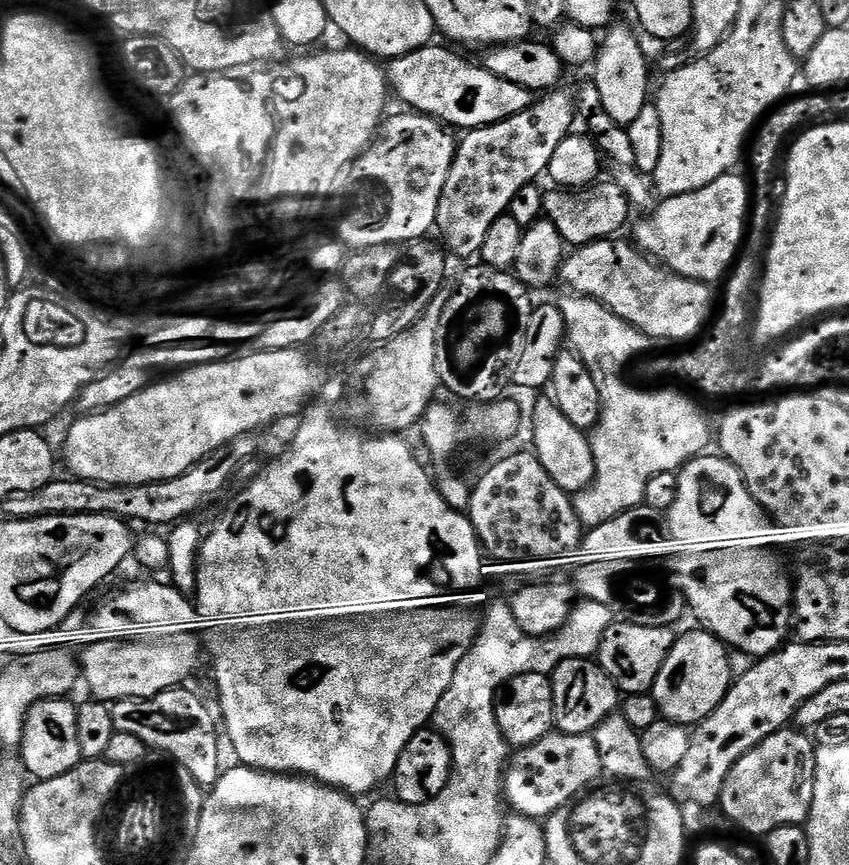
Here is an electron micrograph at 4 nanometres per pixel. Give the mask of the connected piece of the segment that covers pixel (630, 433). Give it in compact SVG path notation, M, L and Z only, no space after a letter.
M568 294L558 307L564 319L564 330L571 351L579 356L581 362L588 367L594 378L594 386L598 386L600 395L600 414L590 429L592 446L592 466L594 475L587 488L575 493L572 506L581 525L585 529L596 528L602 522L610 522L618 514L628 512L631 508L643 505L646 494L646 482L654 478L654 474L676 472L685 463L696 456L709 451L708 443L713 443L714 432L708 429L708 420L700 413L700 408L688 396L680 392L643 392L640 388L631 388L624 381L624 367L635 356L640 356L650 345L650 337L640 332L630 322L618 318L606 306L588 296Z

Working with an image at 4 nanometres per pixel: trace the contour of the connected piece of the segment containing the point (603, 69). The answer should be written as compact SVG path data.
M612 26L603 33L602 43L599 45L594 69L594 82L598 86L598 94L602 98L602 107L614 122L627 126L638 118L642 106L650 102L650 88L648 92L648 60L636 41L636 36L628 28Z

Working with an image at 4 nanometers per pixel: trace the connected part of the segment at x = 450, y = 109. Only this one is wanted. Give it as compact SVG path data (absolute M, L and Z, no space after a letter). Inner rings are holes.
M433 42L387 61L388 87L395 99L397 96L404 103L401 105L424 116L433 116L445 126L461 130L488 127L520 114L532 105L534 94L530 90L514 86L514 82L506 82L506 78L498 78L498 74L490 74L490 70L479 63L471 64L458 53L439 48L438 44Z

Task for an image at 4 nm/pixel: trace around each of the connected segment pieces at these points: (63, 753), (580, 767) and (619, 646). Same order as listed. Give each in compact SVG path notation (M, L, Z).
M57 698L54 700L39 700L26 714L24 733L18 749L19 759L24 765L25 773L37 781L58 778L74 766L82 762L78 750L78 714L77 705L71 704L71 699Z
M553 730L538 742L511 753L504 769L502 796L507 803L508 800L512 803L513 813L540 822L571 805L585 791L583 788L594 783L603 772L602 758L591 735L579 736Z
M613 622L600 643L598 653L600 669L615 682L621 693L630 696L643 692L651 693L658 678L658 670L662 670L662 662L666 662L676 641L677 633L672 631L671 627L642 626L639 622L632 624Z

